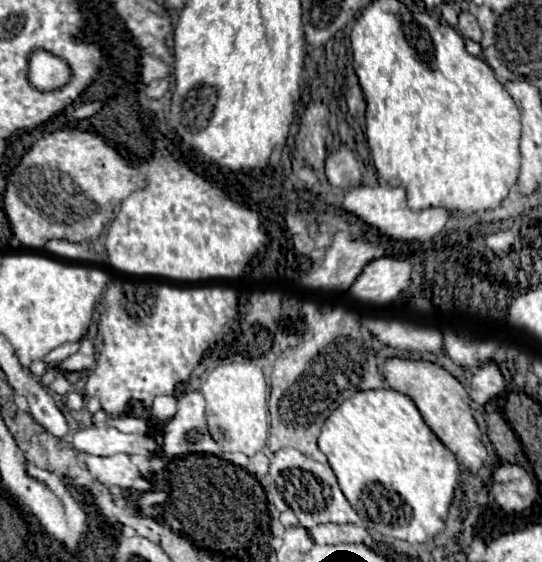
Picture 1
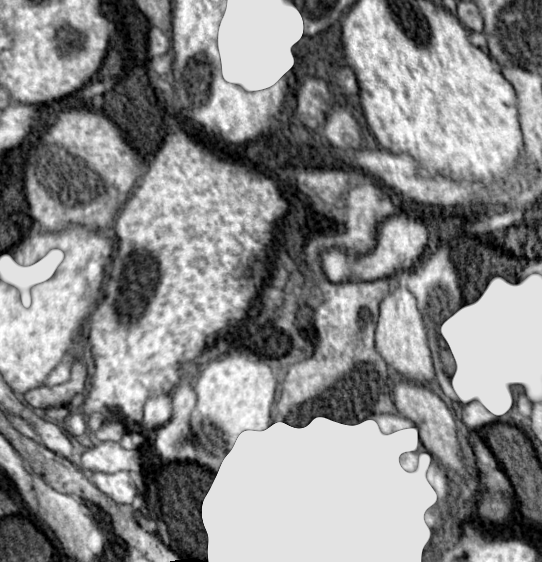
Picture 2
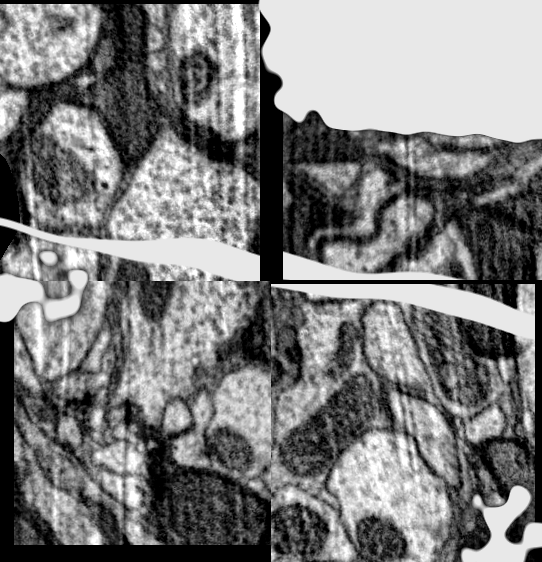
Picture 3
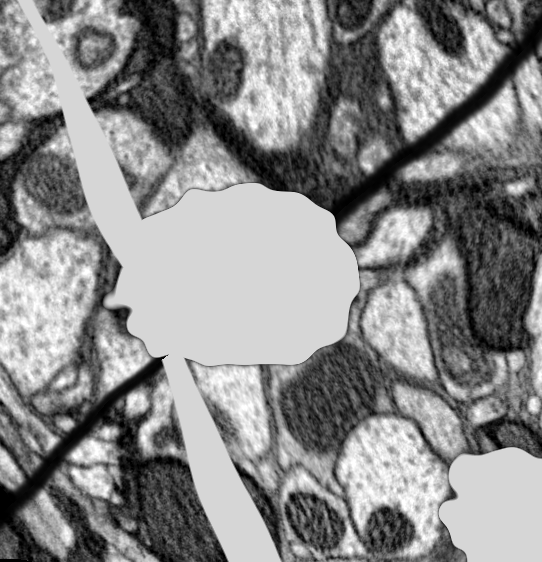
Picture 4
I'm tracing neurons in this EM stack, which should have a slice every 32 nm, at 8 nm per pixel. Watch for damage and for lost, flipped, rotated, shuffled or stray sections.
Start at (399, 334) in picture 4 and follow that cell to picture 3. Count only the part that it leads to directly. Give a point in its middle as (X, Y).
(390, 351)

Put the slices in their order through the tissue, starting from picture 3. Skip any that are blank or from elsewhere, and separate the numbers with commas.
3, 2, 4, 1

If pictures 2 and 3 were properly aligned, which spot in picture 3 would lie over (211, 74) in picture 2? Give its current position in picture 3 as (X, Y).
(208, 77)

